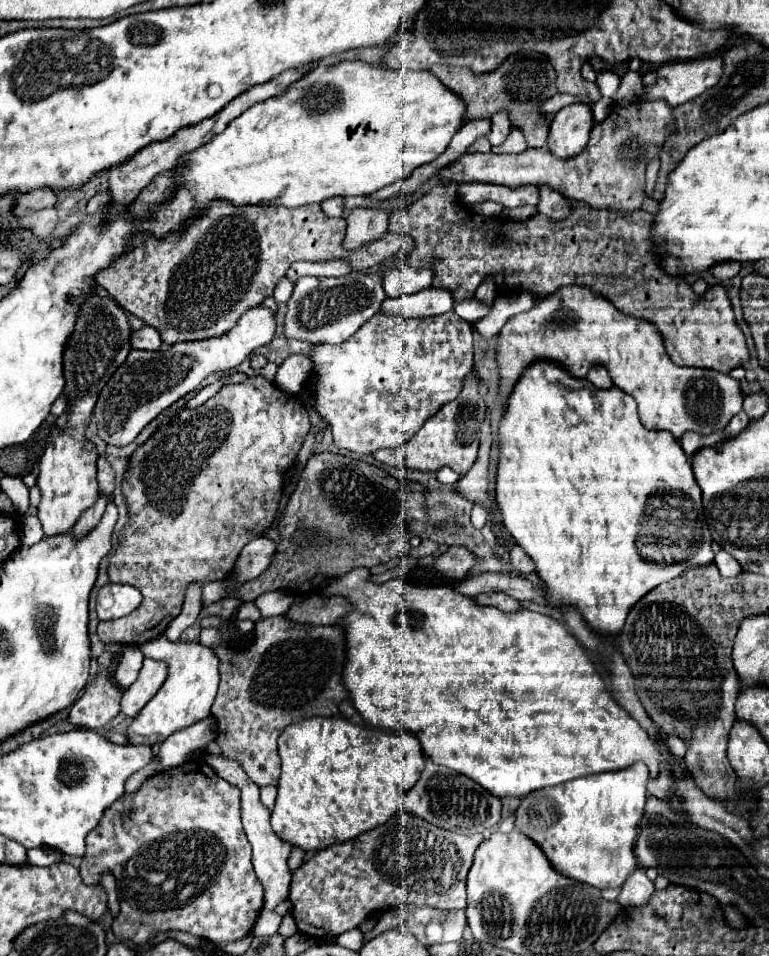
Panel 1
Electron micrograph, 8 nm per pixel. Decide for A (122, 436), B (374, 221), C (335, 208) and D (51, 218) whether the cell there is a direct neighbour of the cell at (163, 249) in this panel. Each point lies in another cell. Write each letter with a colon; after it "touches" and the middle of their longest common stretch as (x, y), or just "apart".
A: touches (220, 333)
B: touches (359, 248)
C: touches (327, 214)
D: apart

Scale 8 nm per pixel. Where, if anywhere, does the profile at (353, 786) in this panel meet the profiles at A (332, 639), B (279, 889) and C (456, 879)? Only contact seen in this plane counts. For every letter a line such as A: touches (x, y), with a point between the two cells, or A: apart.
A: touches (282, 732)
B: touches (277, 832)
C: touches (353, 838)

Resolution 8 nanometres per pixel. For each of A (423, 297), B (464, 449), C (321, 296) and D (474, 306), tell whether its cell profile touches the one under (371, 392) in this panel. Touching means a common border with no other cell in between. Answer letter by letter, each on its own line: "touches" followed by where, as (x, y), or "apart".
A: touches (414, 317)
B: touches (429, 418)
C: touches (347, 338)
D: touches (462, 317)

